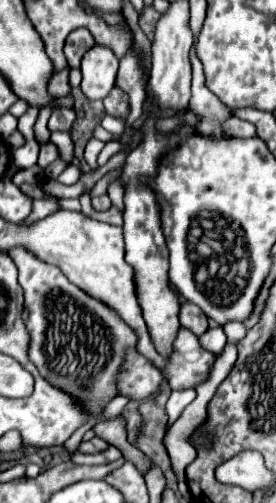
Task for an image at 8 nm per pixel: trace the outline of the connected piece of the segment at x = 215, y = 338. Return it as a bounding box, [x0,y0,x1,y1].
[200,326,226,354]

